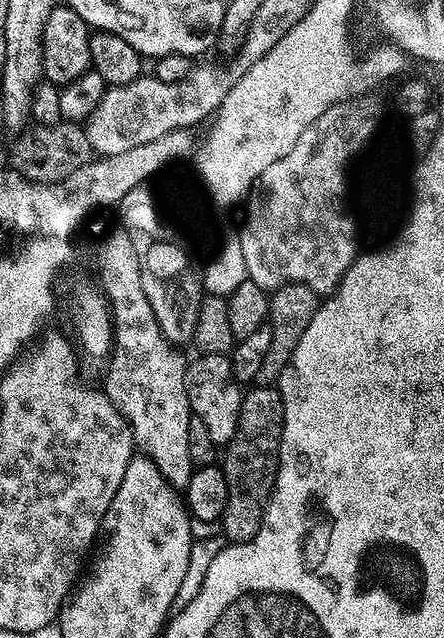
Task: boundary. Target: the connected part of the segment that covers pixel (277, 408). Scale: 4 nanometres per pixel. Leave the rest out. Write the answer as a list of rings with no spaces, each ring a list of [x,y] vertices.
[[[251,387],[244,392],[237,431],[221,453],[225,487],[229,487],[229,499],[225,503],[221,518],[221,533],[228,542],[236,545],[253,540],[257,531],[261,531],[271,492],[275,490],[279,470],[279,448],[283,442],[285,411],[278,388],[255,388],[259,387]]]

